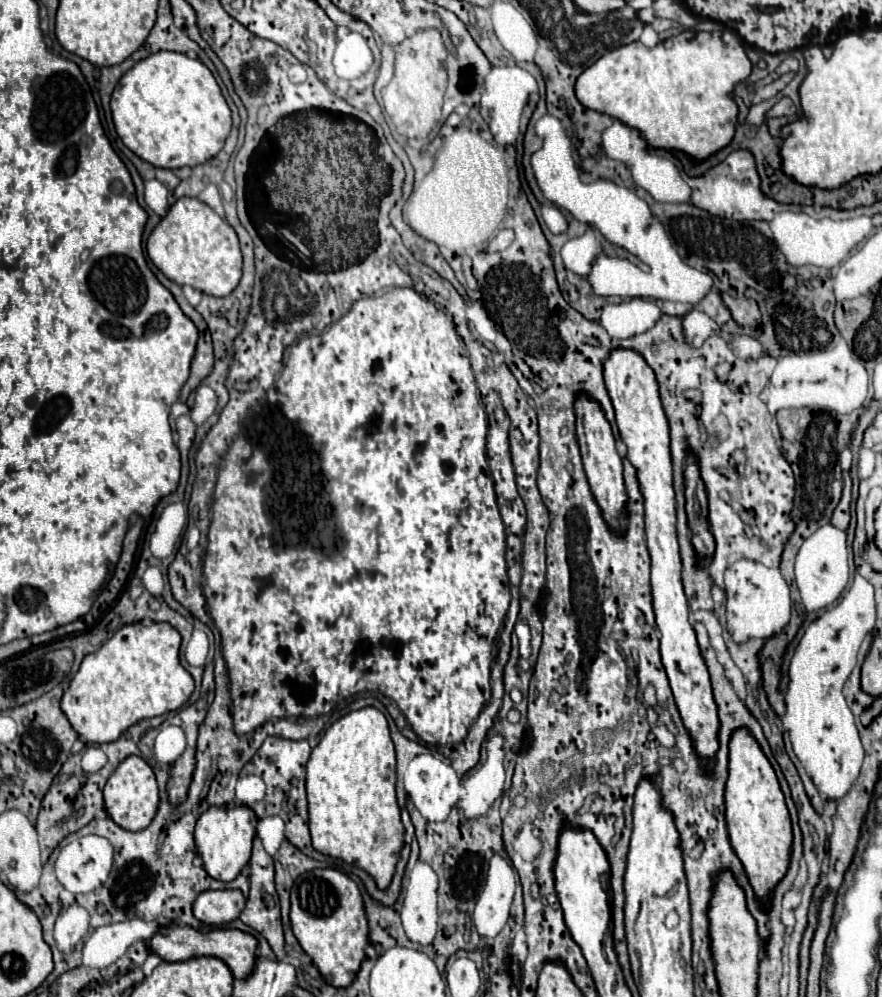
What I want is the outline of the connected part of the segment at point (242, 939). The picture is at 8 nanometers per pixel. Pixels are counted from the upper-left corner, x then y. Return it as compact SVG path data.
M170 926L162 932L158 932L150 940L150 950L170 962L182 962L182 960L196 958L196 956L216 956L228 964L228 968L232 970L236 980L244 980L252 974L252 970L256 966L256 948L258 948L258 940L252 934L242 932L242 930L234 930L234 928L216 928L216 930L200 932L190 926L184 926L184 928Z

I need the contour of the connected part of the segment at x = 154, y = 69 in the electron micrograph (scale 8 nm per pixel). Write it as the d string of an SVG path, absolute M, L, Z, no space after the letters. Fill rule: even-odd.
M156 52L130 68L114 88L110 98L112 118L122 142L142 160L158 168L198 166L214 158L222 148L232 128L232 114L222 96L214 74L200 62L180 52Z

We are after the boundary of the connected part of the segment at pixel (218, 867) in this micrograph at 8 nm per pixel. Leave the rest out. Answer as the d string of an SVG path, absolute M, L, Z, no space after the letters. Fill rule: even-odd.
M212 806L200 816L200 820L196 822L194 840L196 840L198 854L204 860L204 868L212 878L230 882L248 864L252 854L252 840L256 834L256 822L258 822L256 814L246 806L232 808L232 810Z

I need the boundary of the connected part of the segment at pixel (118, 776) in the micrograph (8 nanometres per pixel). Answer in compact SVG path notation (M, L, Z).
M128 756L108 778L104 786L104 804L110 818L124 830L144 830L158 810L158 784L152 768L140 756Z

